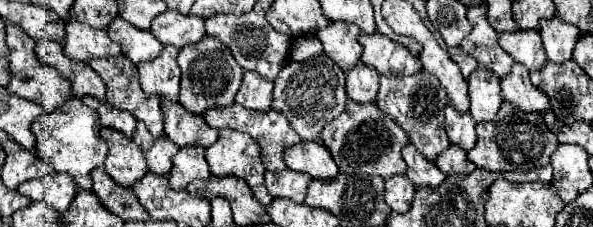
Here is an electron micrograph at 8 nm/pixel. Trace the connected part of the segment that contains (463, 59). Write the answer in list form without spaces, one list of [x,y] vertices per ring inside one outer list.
[[[446,46],[446,52],[448,52],[450,58],[460,66],[464,80],[468,80],[468,76],[470,76],[472,70],[476,68],[476,60],[474,60],[472,56],[468,56],[460,46],[458,46],[458,48],[448,48],[448,46]]]

